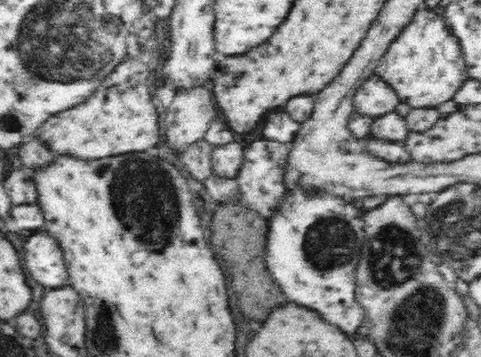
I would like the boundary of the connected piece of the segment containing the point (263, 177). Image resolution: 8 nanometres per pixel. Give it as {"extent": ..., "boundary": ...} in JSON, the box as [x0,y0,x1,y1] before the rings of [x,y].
{"extent":[236,138,290,218],"boundary":[[[269,138],[254,140],[246,148],[243,148],[242,166],[236,174],[237,184],[239,185],[240,198],[253,210],[266,218],[272,216],[278,205],[284,200],[285,187],[284,175],[290,146],[288,142],[278,142]]]}

